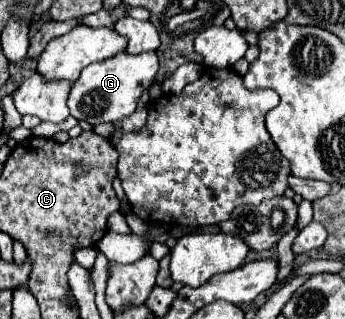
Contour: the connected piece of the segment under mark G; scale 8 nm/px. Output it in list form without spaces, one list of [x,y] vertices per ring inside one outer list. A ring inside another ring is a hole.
[[[121,51],[107,61],[85,67],[79,79],[73,83],[73,89],[67,101],[71,115],[91,125],[99,125],[105,121],[115,123],[115,121],[121,121],[123,117],[129,117],[137,109],[137,101],[143,95],[143,91],[149,89],[149,85],[153,85],[157,71],[159,71],[159,59],[155,51],[137,53],[137,55]]]

